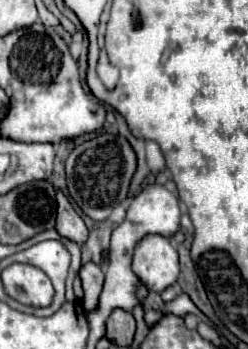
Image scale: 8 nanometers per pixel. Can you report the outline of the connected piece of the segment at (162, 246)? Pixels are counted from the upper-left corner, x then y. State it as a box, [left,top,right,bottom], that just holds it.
[133,235,179,293]

